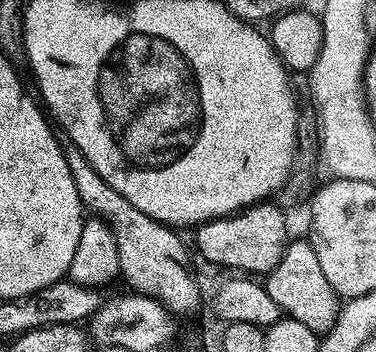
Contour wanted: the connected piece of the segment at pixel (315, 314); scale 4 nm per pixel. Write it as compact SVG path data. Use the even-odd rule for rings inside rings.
M289 240L282 259L266 275L263 287L270 295L270 299L278 303L283 316L298 319L298 323L306 323L306 327L310 327L317 335L327 333L334 327L339 317L342 306L341 298L326 280L322 266L318 263L318 255L314 255L311 240Z

